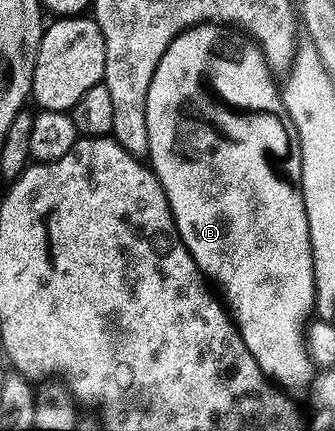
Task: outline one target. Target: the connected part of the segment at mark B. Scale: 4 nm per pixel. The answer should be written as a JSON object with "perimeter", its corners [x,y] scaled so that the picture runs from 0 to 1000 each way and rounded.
{"perimeter":[[[600,56],[546,70],[484,121],[484,139],[472,139],[472,158],[460,158],[460,176],[448,186],[448,204],[436,223],[436,306],[442,309],[439,374],[448,378],[466,413],[484,427],[484,445],[496,445],[496,464],[507,473],[507,492],[519,501],[519,520],[531,529],[531,548],[543,566],[579,594],[597,633],[612,647],[657,661],[666,708],[690,740],[704,749],[734,807],[746,807],[746,826],[770,835],[770,854],[812,879],[815,889],[884,905],[893,896],[916,898],[937,877],[931,833],[919,826],[913,800],[913,759],[934,735],[943,705],[943,661],[937,659],[937,603],[925,575],[925,529],[913,510],[913,473],[896,443],[896,350],[878,343],[878,320],[866,309],[866,285],[848,260],[848,230],[821,190],[815,165],[800,160],[800,142],[773,109],[758,102],[713,107],[693,88],[678,88],[672,63],[657,56]]]}

